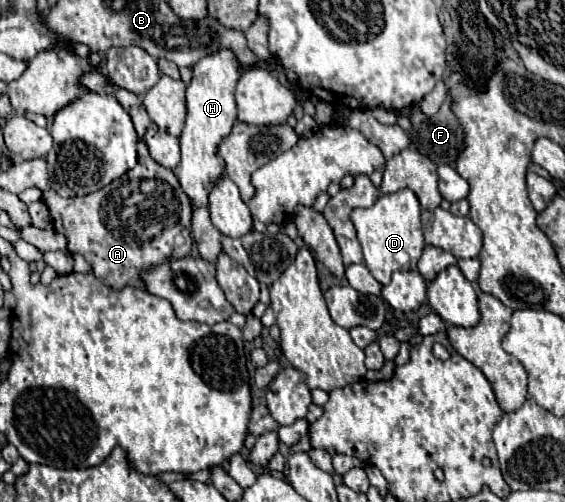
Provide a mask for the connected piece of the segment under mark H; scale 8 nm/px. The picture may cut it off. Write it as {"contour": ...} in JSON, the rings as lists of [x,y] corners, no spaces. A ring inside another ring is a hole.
{"contour":[[[222,49],[210,57],[204,57],[192,67],[194,77],[186,89],[188,115],[180,135],[182,161],[178,163],[174,173],[194,207],[200,205],[206,207],[208,189],[212,189],[212,185],[216,185],[216,181],[224,177],[224,161],[218,157],[218,145],[232,131],[232,125],[236,123],[234,89],[240,79],[238,67],[240,65],[230,49]]]}

